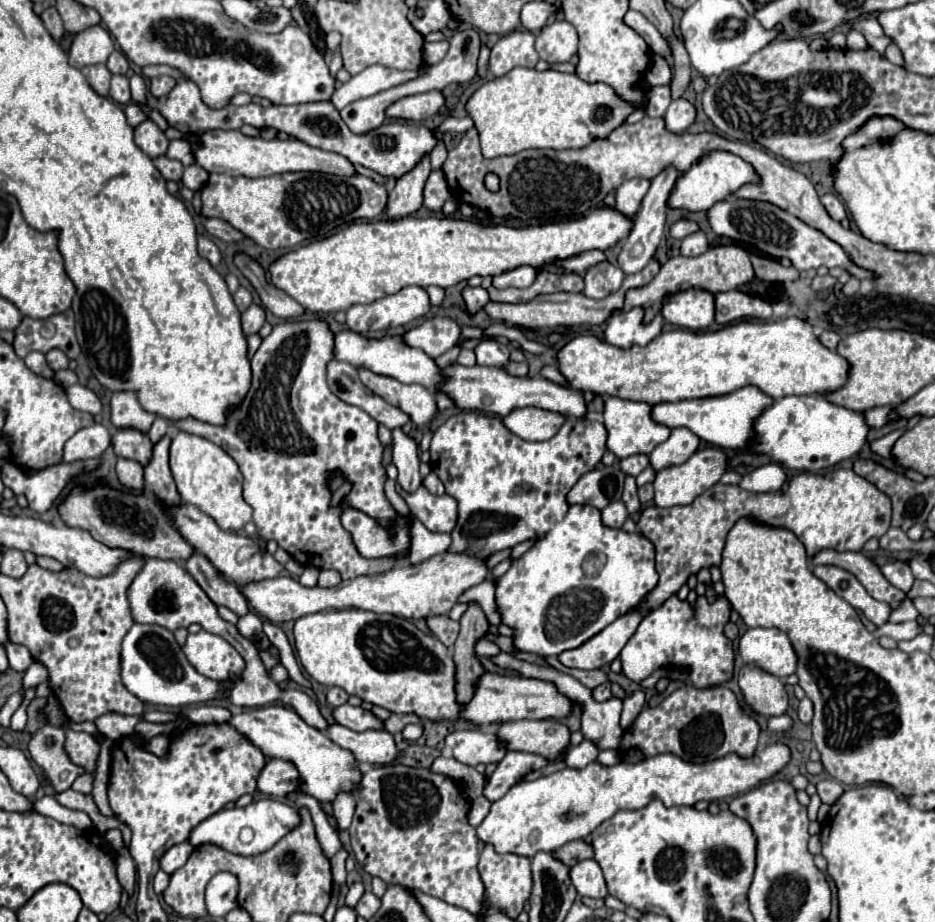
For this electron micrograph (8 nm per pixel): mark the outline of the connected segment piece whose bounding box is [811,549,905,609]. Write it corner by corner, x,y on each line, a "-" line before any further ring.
821,549
821,551
811,559
811,563
813,563
813,565
835,565
835,567
841,567
841,569
853,573
873,599
891,603
893,609
905,599
905,593
903,593
901,589
893,587
893,585
883,577
879,565
875,565
869,557
865,557
865,555
859,553
859,551

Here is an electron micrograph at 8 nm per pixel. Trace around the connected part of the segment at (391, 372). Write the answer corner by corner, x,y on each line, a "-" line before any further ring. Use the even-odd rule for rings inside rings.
341,331
341,333
335,335
335,359
347,361
355,367
363,365
363,367
371,369
373,373
395,377
401,383
419,383
427,389
433,389
437,383
447,381
447,377
443,377
443,373
441,373
441,367
437,367
435,359
429,357
427,353
419,351
419,349
407,347
403,343
401,335
369,339
369,337
363,337
363,335
355,333
355,331

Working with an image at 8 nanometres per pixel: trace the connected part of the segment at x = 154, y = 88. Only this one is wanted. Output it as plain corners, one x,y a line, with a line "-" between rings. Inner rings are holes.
155,77
155,79
151,79
151,93
155,95
155,97
163,97
163,95
167,95
173,87
175,87
175,79
173,77

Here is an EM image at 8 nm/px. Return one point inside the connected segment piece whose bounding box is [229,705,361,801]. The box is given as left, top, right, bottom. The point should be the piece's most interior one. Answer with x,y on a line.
326,769

